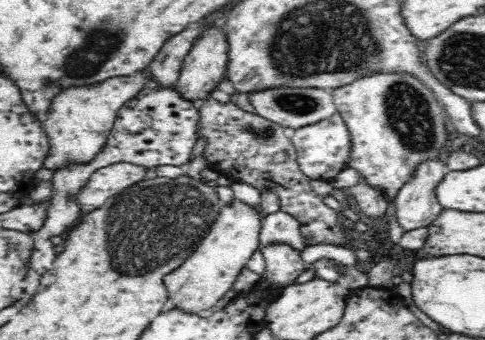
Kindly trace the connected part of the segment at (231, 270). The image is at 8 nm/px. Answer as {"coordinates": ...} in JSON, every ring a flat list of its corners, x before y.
{"coordinates":[[234,198,231,203,222,203,219,214,202,241,195,246,190,256,176,271,164,276,168,297,174,306,196,314,207,314,216,302,232,289,240,271,247,267,250,257,260,248,260,229,263,212]]}

